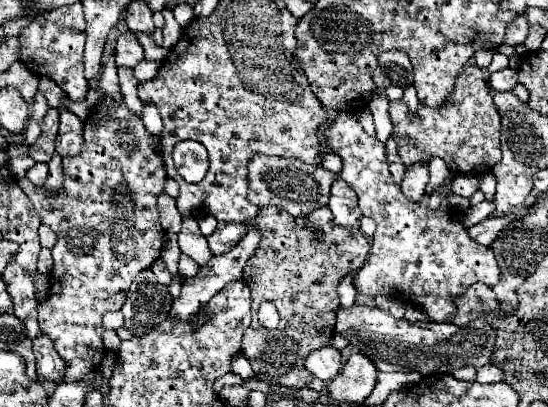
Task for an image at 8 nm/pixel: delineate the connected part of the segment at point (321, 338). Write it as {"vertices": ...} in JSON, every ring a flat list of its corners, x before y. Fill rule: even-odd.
{"vertices":[[264,206,258,212,258,220,246,222,248,228,260,226,264,238,258,252,248,260,242,274,244,284,252,292,252,326,246,330,242,338,242,350,244,350,244,356,250,360,258,380,286,386,286,388,306,388,310,384,312,374,306,370,304,362,312,350,326,346,330,338,334,336,336,310,340,308,340,300,338,300,340,280,348,272,358,270,366,262,368,252,370,252,368,238,358,228,338,228,332,222,332,212,328,208,314,210,310,216,306,216,304,222,306,222,304,226,298,226,296,220,278,206],[262,302,272,302,276,306,280,314,280,324,276,330,266,330,264,326,260,326,256,312]]}

